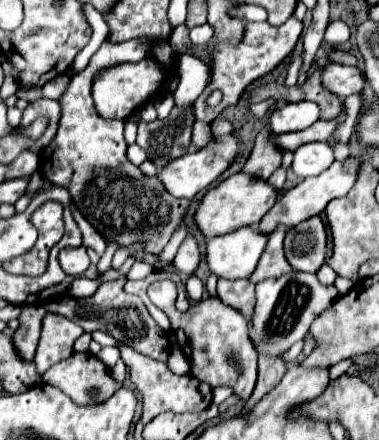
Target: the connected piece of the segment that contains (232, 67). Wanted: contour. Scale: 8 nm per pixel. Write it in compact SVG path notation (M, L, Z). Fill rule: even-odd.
M290 17L280 27L274 27L270 23L248 23L246 25L246 33L244 33L244 41L240 41L240 45L218 45L216 53L212 55L212 59L214 59L212 81L208 83L204 93L196 99L196 117L200 121L204 121L204 123L212 123L224 109L230 109L230 107L238 105L238 101L242 99L244 91L256 79L262 79L264 75L274 71L292 53L300 33L302 33L302 23L298 19L294 19L294 17ZM216 89L222 91L222 101L216 107L210 107L206 103L206 99Z

